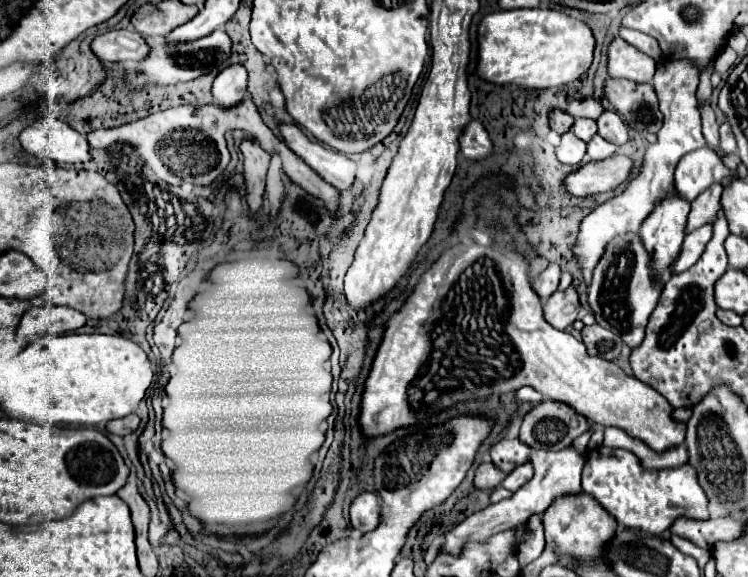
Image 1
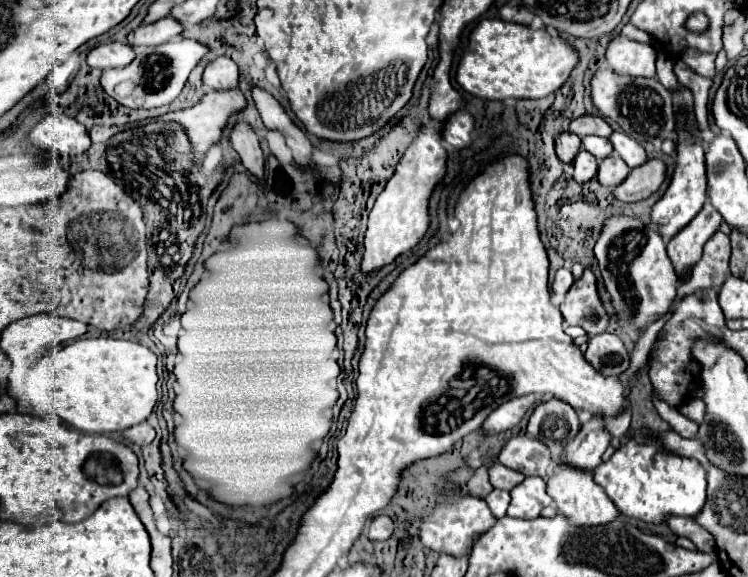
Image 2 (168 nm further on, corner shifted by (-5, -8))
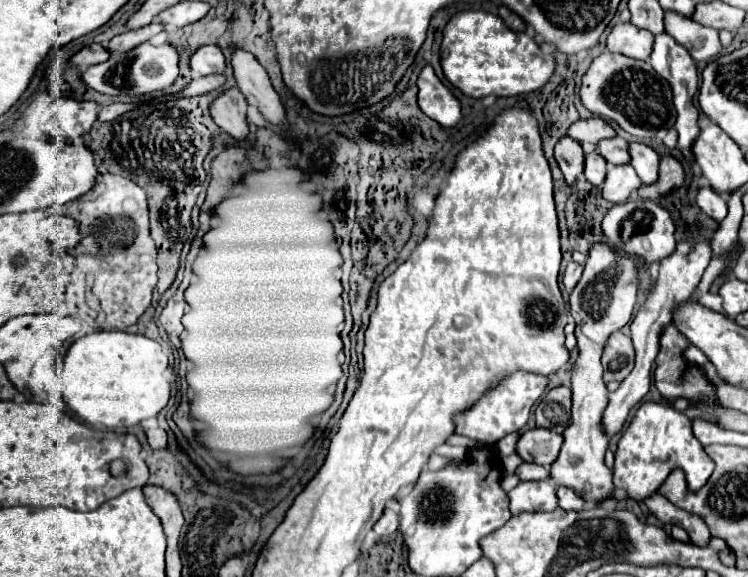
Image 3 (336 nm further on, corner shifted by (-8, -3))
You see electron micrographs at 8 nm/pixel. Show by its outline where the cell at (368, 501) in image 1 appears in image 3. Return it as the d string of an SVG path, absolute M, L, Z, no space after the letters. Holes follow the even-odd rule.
M385 509L381 519L375 523L373 531L379 535L379 537L389 537L393 535L395 531L399 529L399 513L393 511L393 509Z

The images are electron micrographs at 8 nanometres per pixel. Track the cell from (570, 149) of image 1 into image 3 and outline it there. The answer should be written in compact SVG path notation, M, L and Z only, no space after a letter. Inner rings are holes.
M595 149L587 151L587 155L585 155L585 177L587 177L587 181L591 185L601 187L605 181L605 175L607 175L607 161L603 161L603 157Z

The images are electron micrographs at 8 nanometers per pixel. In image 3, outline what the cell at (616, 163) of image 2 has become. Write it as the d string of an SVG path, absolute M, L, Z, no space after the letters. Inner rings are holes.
M611 165L607 171L607 179L601 185L601 193L611 203L625 203L639 187L641 181L631 165Z

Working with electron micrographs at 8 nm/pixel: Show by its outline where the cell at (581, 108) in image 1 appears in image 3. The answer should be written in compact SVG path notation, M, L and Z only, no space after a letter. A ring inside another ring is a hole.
M589 117L589 119L579 119L575 121L567 135L575 141L579 141L581 145L593 145L597 147L597 143L601 139L609 139L609 137L615 137L615 129L603 121L601 117Z

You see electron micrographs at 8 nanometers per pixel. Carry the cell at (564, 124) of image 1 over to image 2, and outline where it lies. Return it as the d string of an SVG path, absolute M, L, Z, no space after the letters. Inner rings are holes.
M560 132L556 136L556 154L562 162L572 162L576 152L580 150L580 138L572 132Z

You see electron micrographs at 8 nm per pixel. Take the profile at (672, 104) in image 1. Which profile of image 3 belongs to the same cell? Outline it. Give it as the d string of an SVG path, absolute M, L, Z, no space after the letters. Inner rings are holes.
M667 11L663 17L663 25L665 31L677 43L687 47L687 51L695 59L715 59L721 51L717 29L703 27L689 17L679 17L679 13L667 13Z

